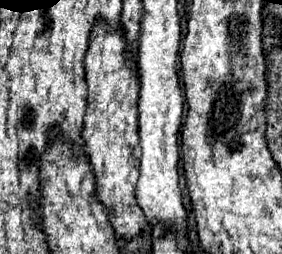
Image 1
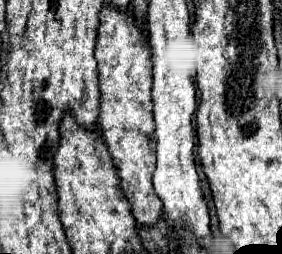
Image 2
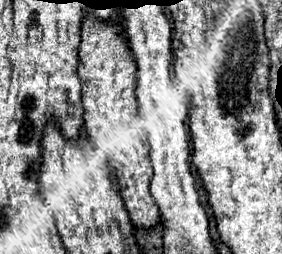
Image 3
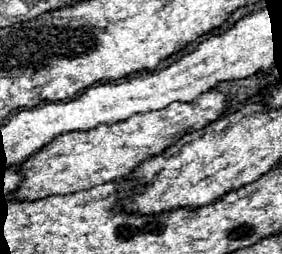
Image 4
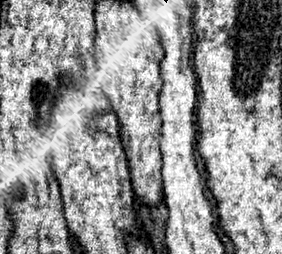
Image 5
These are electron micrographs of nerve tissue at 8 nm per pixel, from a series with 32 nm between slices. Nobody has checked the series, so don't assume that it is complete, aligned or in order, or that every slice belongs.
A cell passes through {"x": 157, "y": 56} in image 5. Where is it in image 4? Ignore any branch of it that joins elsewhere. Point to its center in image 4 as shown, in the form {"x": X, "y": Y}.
{"x": 73, "y": 161}

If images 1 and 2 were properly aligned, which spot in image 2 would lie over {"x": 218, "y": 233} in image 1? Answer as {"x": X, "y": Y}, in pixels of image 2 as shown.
{"x": 239, "y": 218}

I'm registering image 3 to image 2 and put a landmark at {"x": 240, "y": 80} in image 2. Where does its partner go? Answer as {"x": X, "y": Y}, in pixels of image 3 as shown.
{"x": 233, "y": 83}

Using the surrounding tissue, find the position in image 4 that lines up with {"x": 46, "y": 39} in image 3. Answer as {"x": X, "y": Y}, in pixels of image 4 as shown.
{"x": 59, "y": 228}

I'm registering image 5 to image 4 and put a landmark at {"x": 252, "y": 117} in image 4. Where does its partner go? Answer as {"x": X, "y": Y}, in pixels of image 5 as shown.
{"x": 126, "y": 231}

